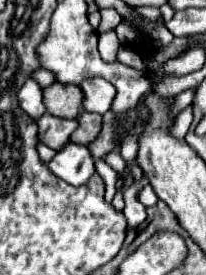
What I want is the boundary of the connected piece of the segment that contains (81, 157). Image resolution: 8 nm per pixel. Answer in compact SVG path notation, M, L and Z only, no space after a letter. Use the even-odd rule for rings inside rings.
M69 142L49 162L49 170L73 186L83 186L95 174L95 162L87 146Z

